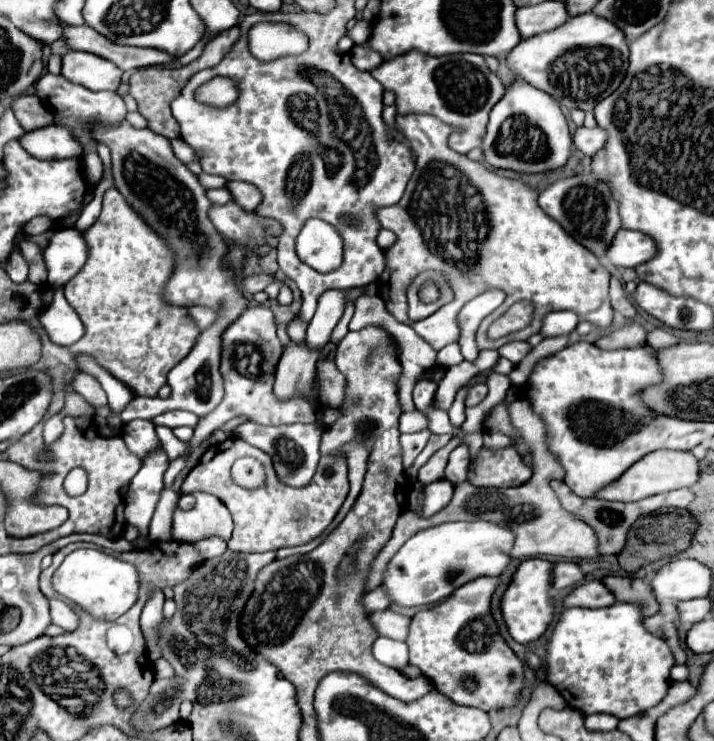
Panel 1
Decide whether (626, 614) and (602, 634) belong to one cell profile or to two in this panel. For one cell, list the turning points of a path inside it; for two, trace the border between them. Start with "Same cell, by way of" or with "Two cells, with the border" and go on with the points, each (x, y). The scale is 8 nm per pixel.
Same cell, by way of (615, 624)

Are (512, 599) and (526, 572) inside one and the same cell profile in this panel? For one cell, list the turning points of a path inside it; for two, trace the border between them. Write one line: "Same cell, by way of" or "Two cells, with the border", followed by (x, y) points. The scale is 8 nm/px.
Same cell, by way of (518, 606)

